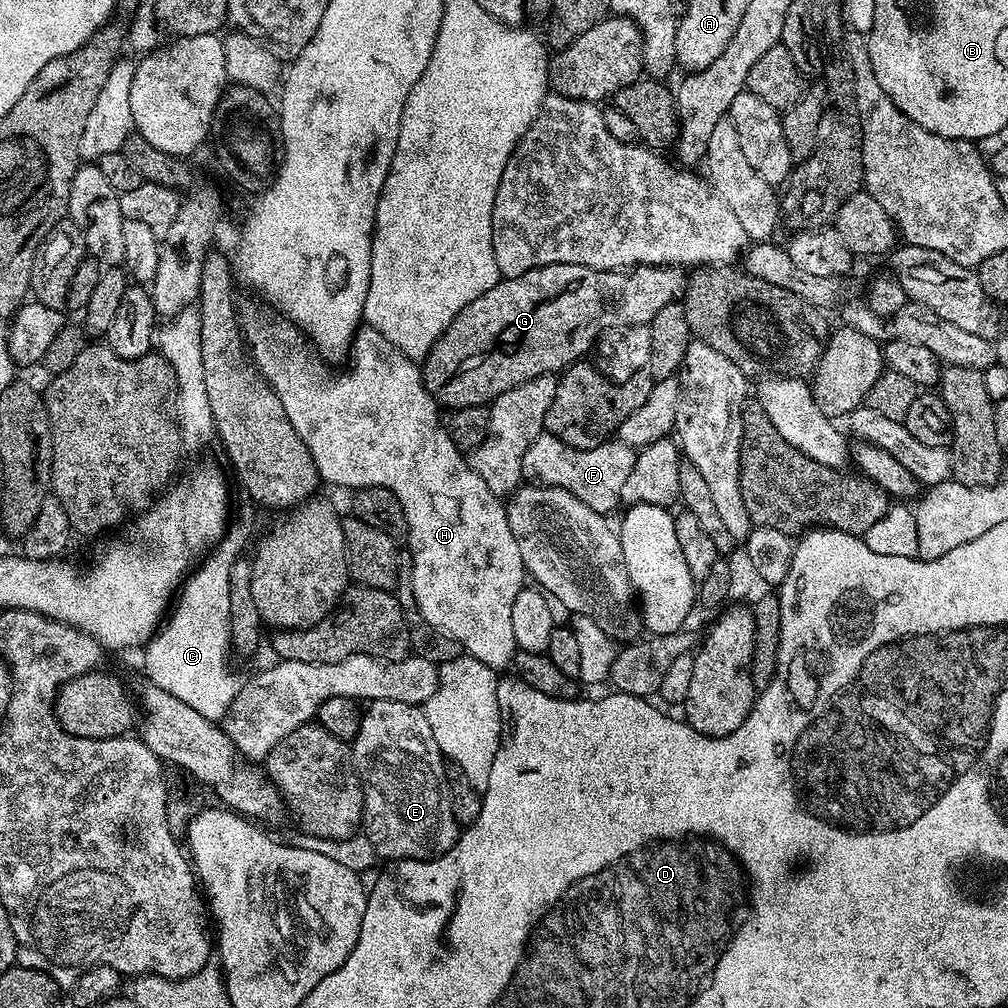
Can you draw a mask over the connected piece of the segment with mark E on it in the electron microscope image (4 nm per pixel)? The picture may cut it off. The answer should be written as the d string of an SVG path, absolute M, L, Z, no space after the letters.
M371 701L363 709L358 734L350 742L350 751L364 799L362 832L368 835L378 855L385 856L388 862L432 860L452 849L462 828L450 810L450 794L444 773L446 761L438 750L438 742L434 742L434 733L430 730L430 722L426 722L423 707L406 702Z

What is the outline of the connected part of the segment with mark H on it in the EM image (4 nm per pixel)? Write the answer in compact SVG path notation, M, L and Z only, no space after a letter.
M241 303L238 308L238 319L247 351L250 353L250 359L256 371L276 391L276 397L280 399L280 405L286 410L286 418L290 418L290 426L294 426L294 430L298 430L298 438L302 438L302 442L306 442L306 450L310 450L310 458L314 458L314 466L318 466L321 481L325 485L337 484L340 488L352 488L351 490L359 490L369 486L389 488L398 498L398 502L402 502L402 510L406 514L406 522L408 523L406 544L407 547L412 547L412 553L410 553L412 585L414 586L416 612L419 619L425 620L430 626L434 626L434 630L457 640L463 651L474 657L478 662L490 666L493 670L504 670L500 668L506 667L507 664L509 667L515 661L518 651L514 638L511 607L519 592L526 587L526 573L522 562L522 554L518 550L518 542L514 542L514 530L510 530L505 501L494 495L490 486L486 486L486 482L482 482L482 478L478 478L478 474L466 459L465 453L457 448L453 442L452 433L448 431L445 421L443 419L440 421L441 405L437 404L436 399L426 390L421 365L410 359L406 354L402 354L402 350L395 348L381 332L364 326L357 332L356 338L352 342L350 353L352 365L345 372L328 372L329 365L324 357L316 351L312 341L300 331L299 326L288 319L287 316L277 312L275 308L265 306L263 303L260 304Z

